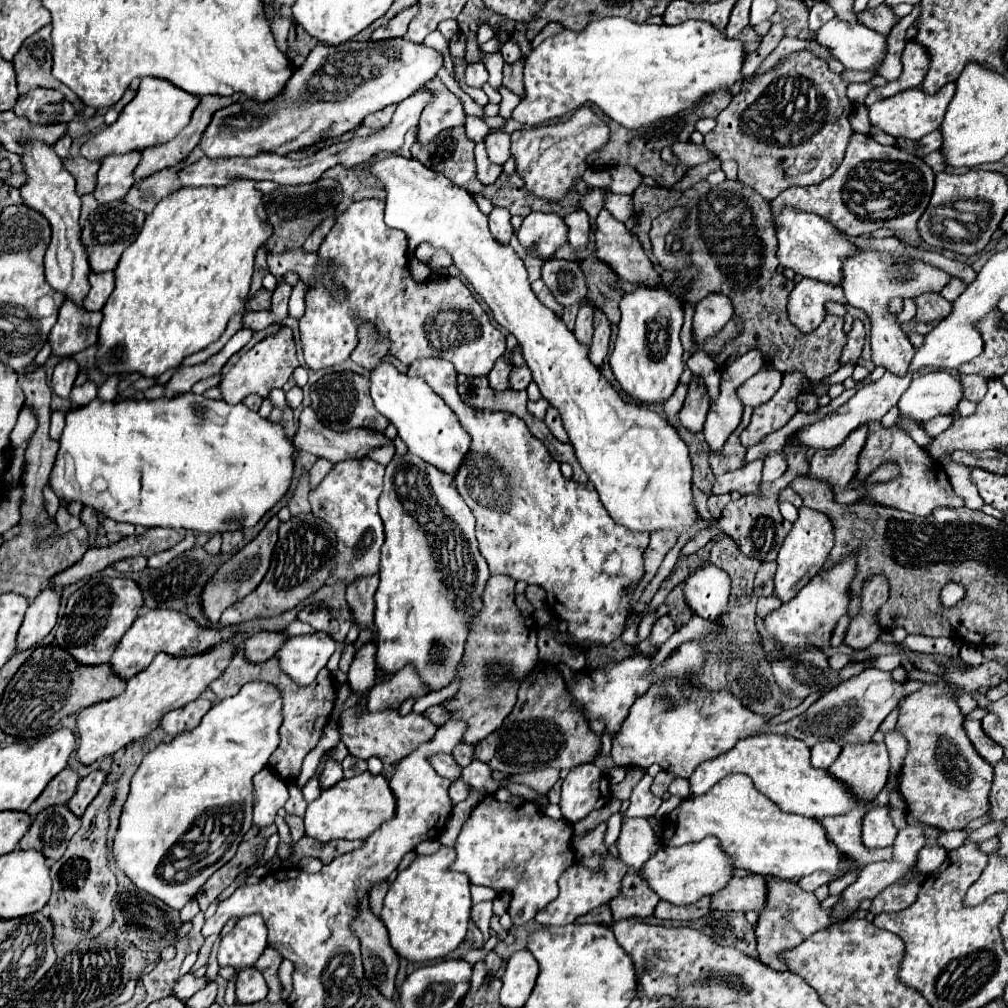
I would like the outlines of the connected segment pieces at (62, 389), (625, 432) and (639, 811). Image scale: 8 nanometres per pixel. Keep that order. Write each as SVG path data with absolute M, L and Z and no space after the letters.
M67 357L67 359L61 359L53 371L53 379L51 379L51 387L53 391L63 397L63 399L69 399L69 393L71 393L71 387L73 387L73 381L79 373L79 365Z
M391 155L381 161L373 157L373 161L375 163L371 165L371 171L377 175L377 179L383 183L383 189L387 191L385 223L393 229L405 231L411 249L415 249L421 243L431 243L433 247L447 249L455 261L455 267L467 277L473 289L489 305L495 321L517 337L525 365L531 369L533 381L537 383L541 397L559 411L563 427L569 435L569 443L575 449L575 457L589 475L589 481L595 485L609 517L631 531L651 533L657 529L675 529L675 533L679 535L685 533L699 519L699 515L697 509L693 507L691 493L693 467L689 459L689 449L679 437L679 433L655 411L643 405L637 407L633 403L623 401L621 395L601 375L601 371L595 369L595 365L591 365L587 357L587 347L573 337L573 333L567 329L561 317L557 317L551 309L541 305L541 301L531 291L523 261L517 257L511 245L503 245L491 235L487 227L487 217L479 211L477 203L467 191L459 189L443 173L427 169L417 159Z
M645 773L641 781L634 787L630 797L629 809L625 811L627 817L655 817L655 809L659 809L661 799L655 797L649 787L651 787L651 777Z

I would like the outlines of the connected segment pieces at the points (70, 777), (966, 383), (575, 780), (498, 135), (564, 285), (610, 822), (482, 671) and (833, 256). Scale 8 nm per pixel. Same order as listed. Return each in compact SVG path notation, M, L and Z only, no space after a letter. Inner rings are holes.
M63 769L63 773L59 773L59 777L55 777L55 781L51 781L51 785L47 785L47 793L43 793L43 797L39 797L39 801L35 801L35 805L31 805L31 809L27 809L27 813L31 817L35 817L37 813L41 813L47 807L67 803L77 789L77 781L79 781L79 775L75 771Z
M967 375L967 377L961 377L963 381L963 389L965 389L965 397L969 401L981 401L981 397L985 395L987 391L987 379L981 377L981 375Z
M581 765L575 767L573 771L569 771L569 775L563 781L561 787L561 813L569 823L577 823L583 817L587 817L591 811L595 811L597 807L601 807L601 801L605 801L609 797L609 779L607 775L597 767L597 765Z
M491 131L485 139L485 147L489 153L489 159L497 165L503 165L509 157L511 157L511 135L507 135L505 131Z
M549 259L543 265L543 283L553 293L555 301L563 307L581 303L585 299L585 277L575 261Z
M619 811L612 815L606 822L607 829L604 843L607 847L613 845L618 839L622 823L622 813Z
M489 577L487 585L485 585L485 591L483 591L483 609L477 613L477 617L469 623L469 635L467 635L467 641L465 641L465 653L459 661L459 665L455 667L455 677L453 681L459 681L459 689L457 693L443 701L441 707L445 707L451 717L449 719L459 719L459 721L465 721L467 723L467 731L463 733L463 743L467 745L477 745L479 741L483 741L487 735L491 735L495 729L499 729L499 725L503 723L503 719L511 713L513 705L515 705L515 699L517 699L517 687L519 687L519 679L523 679L537 663L537 627L531 625L523 615L521 611L517 609L515 605L515 581L511 577ZM491 661L503 661L505 665L511 667L511 673L513 673L513 679L509 681L503 681L503 683L497 683L495 687L491 687L491 695L489 695L489 687L487 687L487 663Z
M785 207L775 217L777 225L777 259L783 267L791 267L795 273L803 277L811 277L817 281L825 281L831 285L839 285L839 273L843 267L841 255L853 253L857 247L847 239L845 233L839 233L833 225L827 225L823 217L807 211L799 211L795 207Z

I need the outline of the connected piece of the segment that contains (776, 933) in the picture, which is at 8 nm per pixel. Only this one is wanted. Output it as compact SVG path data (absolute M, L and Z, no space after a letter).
M769 879L767 881L767 901L765 901L765 907L759 911L759 919L755 923L759 961L771 969L789 971L789 967L783 959L783 951L795 949L799 943L803 943L815 931L829 927L833 921L831 917L833 917L831 909L823 909L821 903L817 901L815 893L803 891L795 881Z

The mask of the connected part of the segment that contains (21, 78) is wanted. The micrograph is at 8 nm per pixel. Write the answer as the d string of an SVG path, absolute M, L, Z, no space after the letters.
M51 25L43 27L39 33L31 35L23 47L19 49L19 53L15 55L13 67L17 73L17 87L19 87L19 95L29 93L35 87L47 87L47 89L57 89L63 93L65 99L71 99L73 107L77 109L77 113L83 111L83 103L73 97L73 93L59 81L55 81L55 77L51 75Z

